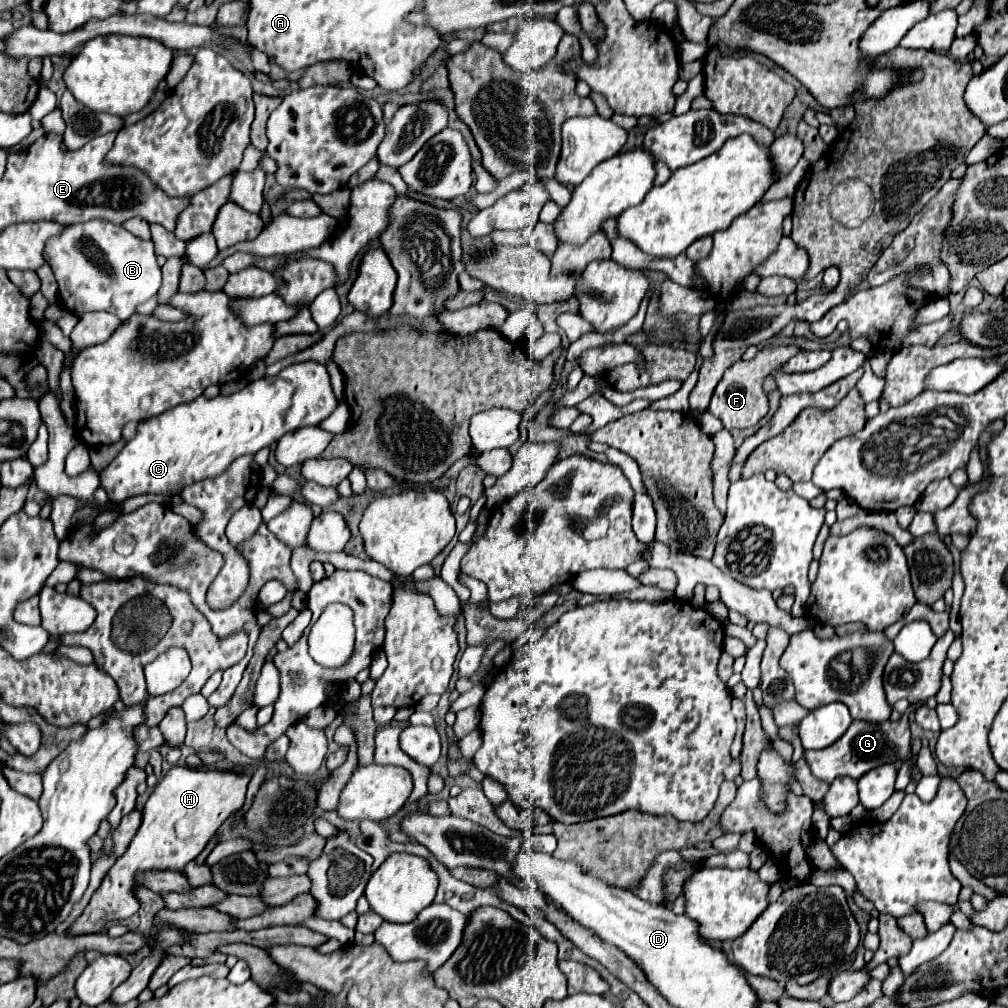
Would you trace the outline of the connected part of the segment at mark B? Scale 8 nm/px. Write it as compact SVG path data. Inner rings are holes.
M86 221L68 225L62 235L48 241L46 255L60 285L62 305L76 315L82 315L86 311L108 311L120 319L128 319L128 315L132 315L140 303L152 299L158 293L162 283L162 271L156 263L152 241L144 241L128 233L124 227L108 221Z

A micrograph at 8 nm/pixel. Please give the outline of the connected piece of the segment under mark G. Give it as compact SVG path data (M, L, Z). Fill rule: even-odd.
M902 715L900 721L884 721L884 723L868 723L868 721L854 721L852 727L840 737L832 747L820 749L820 751L804 751L806 763L816 779L822 779L826 783L832 783L838 775L848 775L858 779L872 767L878 767L880 763L894 763L898 759L906 761L912 759L910 753L910 727L908 717Z

